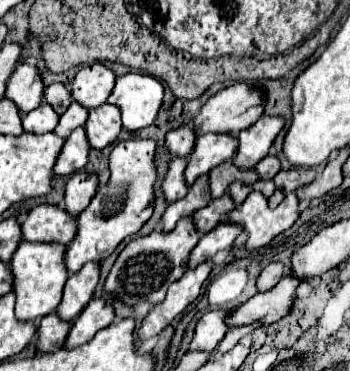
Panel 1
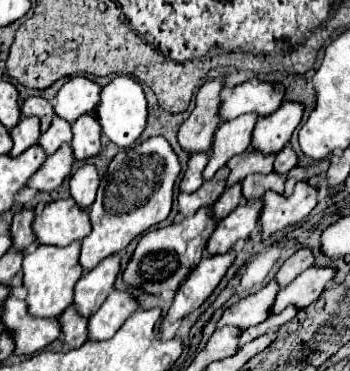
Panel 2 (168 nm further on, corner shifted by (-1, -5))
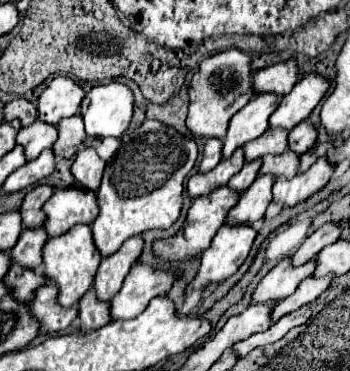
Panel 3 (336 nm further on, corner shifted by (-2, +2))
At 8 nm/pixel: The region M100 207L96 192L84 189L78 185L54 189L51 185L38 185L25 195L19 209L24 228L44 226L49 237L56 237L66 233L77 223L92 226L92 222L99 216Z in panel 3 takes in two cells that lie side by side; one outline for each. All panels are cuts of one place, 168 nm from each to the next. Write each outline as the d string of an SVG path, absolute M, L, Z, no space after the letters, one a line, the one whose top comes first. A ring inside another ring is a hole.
M38 185L25 195L23 204L19 209L24 228L44 226L46 213L43 207L45 202L53 195L54 188L51 185Z
M78 185L56 188L43 209L49 237L63 235L77 223L92 226L100 212L96 192Z

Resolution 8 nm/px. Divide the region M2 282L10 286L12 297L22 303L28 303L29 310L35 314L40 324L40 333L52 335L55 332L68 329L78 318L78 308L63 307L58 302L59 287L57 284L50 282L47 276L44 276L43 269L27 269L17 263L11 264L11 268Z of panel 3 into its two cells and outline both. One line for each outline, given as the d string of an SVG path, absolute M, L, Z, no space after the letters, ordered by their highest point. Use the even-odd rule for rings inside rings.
M13 263L2 282L10 286L12 297L19 302L28 303L35 298L37 289L50 283L50 280L44 276L43 269L27 269L27 267Z
M50 282L37 289L33 301L28 302L29 310L39 321L42 334L52 335L68 329L78 318L78 308L61 306L57 299L58 294L58 285Z

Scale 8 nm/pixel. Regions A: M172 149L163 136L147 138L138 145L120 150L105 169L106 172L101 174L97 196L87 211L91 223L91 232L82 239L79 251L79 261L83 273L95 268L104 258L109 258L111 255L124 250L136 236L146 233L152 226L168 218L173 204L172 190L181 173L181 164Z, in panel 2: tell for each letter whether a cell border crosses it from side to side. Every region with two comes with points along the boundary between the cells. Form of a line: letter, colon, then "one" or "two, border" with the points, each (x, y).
A: one

